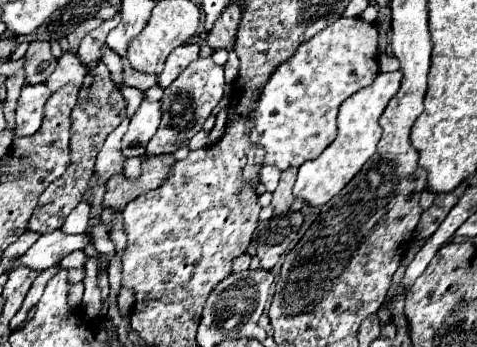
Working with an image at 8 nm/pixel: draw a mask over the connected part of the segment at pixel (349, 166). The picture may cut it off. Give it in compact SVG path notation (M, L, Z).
M380 73L376 81L370 87L360 89L358 93L350 95L338 111L338 137L330 143L330 147L312 161L306 161L298 169L296 183L292 187L294 197L304 199L308 205L326 205L336 193L346 187L346 183L362 169L362 165L374 155L376 145L382 135L382 127L378 125L378 119L386 107L386 103L392 99L392 95L398 91L402 81L402 73Z

